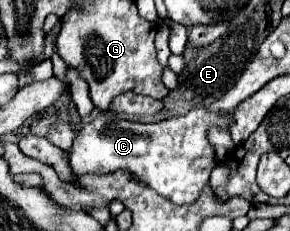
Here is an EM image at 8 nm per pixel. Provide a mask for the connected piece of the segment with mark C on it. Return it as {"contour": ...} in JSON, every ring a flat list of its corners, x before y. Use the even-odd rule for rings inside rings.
{"contour":[[193,108,185,116,171,118,157,124,141,124,119,118,109,118,105,112,93,122,85,124,69,152,73,170,81,174,109,174,115,170,129,170,135,178,175,204,195,202,201,188,209,182,215,152,207,142,209,126,217,124,229,128,233,114,211,114,205,108]]}

